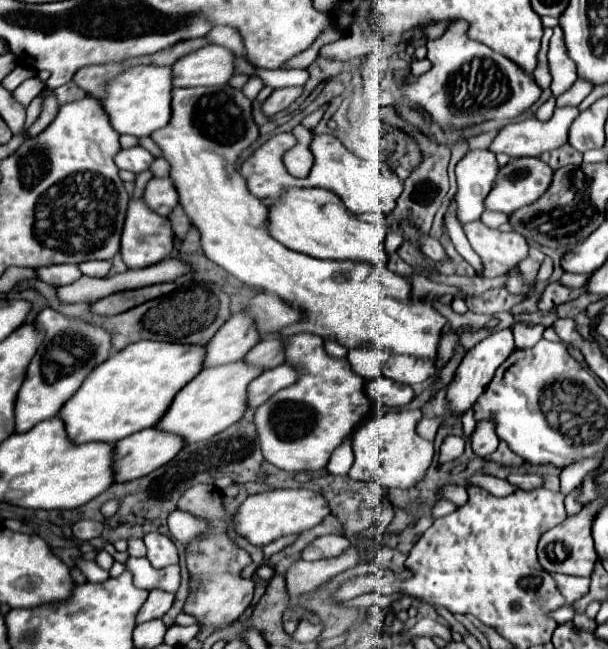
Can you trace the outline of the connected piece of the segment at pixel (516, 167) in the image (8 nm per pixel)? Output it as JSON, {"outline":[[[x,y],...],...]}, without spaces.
{"outline":[[[522,157],[522,159],[508,163],[506,167],[502,167],[498,171],[496,187],[486,197],[486,209],[512,213],[524,205],[532,205],[532,201],[536,201],[536,197],[542,197],[542,193],[548,191],[548,185],[552,183],[552,173],[554,171],[546,163],[542,163],[538,157]]]}

